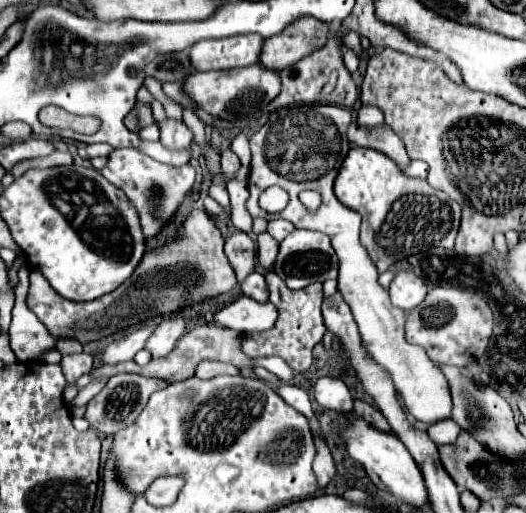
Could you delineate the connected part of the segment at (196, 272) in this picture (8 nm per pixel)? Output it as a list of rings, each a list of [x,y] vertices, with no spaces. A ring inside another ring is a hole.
[[[193,210],[177,236],[145,252],[139,268],[135,268],[131,274],[131,280],[125,280],[119,288],[115,288],[115,292],[109,292],[107,296],[87,304],[75,304],[59,296],[47,278],[39,270],[33,270],[29,275],[27,306],[45,324],[55,340],[67,338],[81,344],[103,340],[133,324],[151,320],[155,316],[181,312],[185,306],[193,306],[233,290],[237,280],[223,254],[223,244],[225,238],[215,220],[205,210]]]

